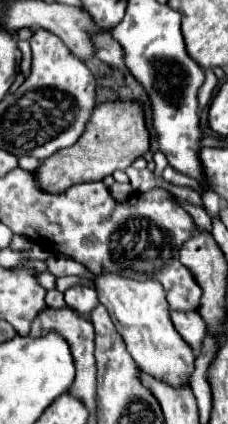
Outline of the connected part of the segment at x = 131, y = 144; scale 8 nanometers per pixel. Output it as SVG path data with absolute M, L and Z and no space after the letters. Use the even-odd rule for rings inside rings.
M139 100L103 102L93 110L87 134L83 134L83 138L79 138L75 146L59 150L51 158L43 160L41 166L35 170L35 174L39 178L39 186L55 194L81 182L103 180L115 170L125 170L127 166L131 166L135 158L143 156L149 150L149 146L151 146L151 132L145 122L143 104Z

